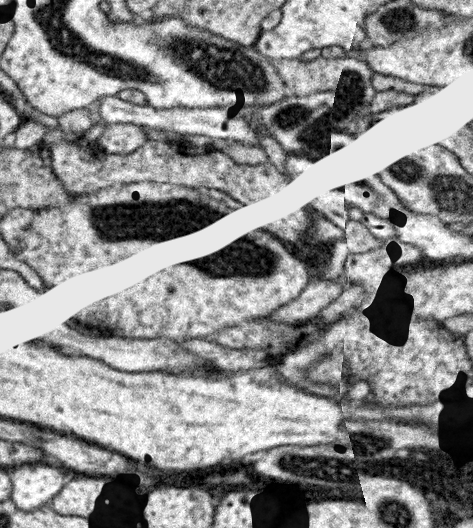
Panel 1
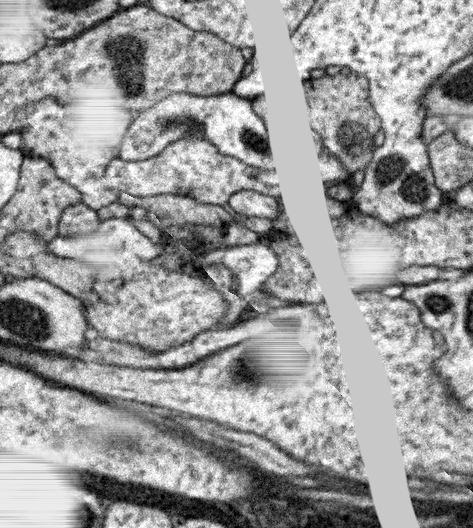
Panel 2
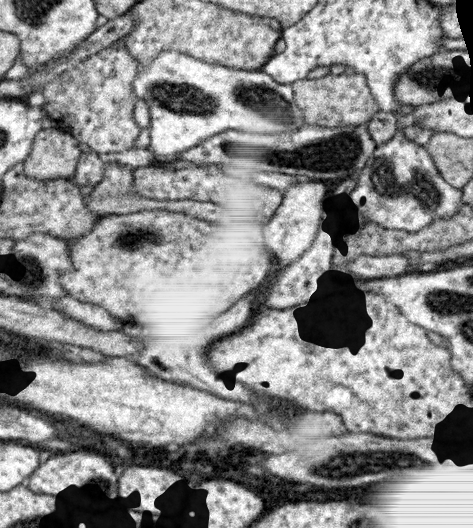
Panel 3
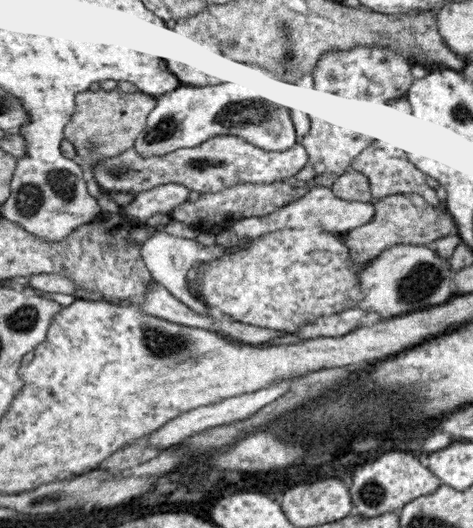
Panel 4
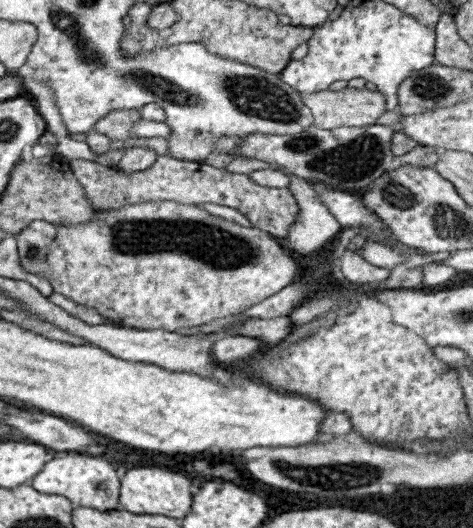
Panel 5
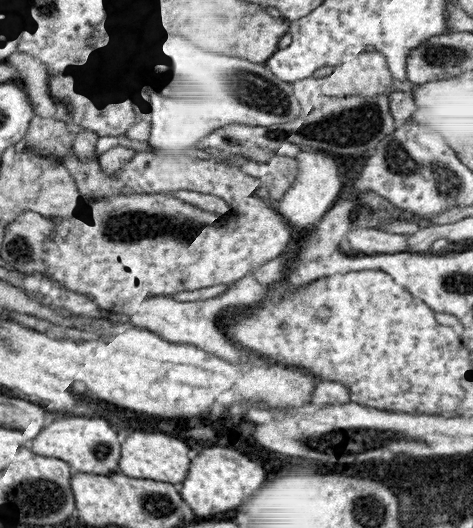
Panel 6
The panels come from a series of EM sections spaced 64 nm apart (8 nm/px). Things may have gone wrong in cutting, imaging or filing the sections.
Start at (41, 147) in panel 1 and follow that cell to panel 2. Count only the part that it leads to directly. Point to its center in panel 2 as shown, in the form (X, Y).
(23, 255)

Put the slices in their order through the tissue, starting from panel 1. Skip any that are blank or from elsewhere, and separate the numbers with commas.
1, 5, 6, 3, 4, 2

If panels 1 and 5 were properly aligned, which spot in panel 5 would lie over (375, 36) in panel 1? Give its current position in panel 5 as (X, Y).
(398, 101)

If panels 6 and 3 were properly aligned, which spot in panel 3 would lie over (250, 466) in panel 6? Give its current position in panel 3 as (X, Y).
(248, 496)

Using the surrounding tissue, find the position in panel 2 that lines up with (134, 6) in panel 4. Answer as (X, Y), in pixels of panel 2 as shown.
(311, 25)

